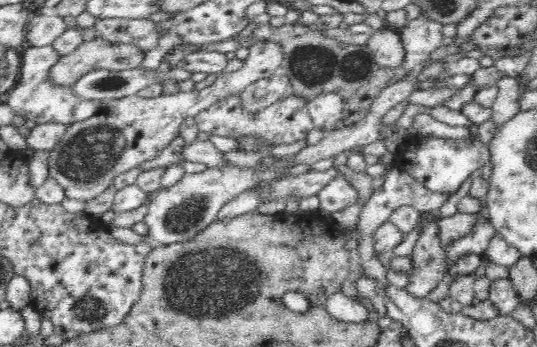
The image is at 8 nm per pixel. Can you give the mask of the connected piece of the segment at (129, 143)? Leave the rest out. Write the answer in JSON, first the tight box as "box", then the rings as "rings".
{"box":[47,38,284,204],"rings":[[[272,38],[256,40],[250,50],[243,68],[220,74],[211,86],[200,91],[178,91],[154,98],[139,95],[118,98],[91,118],[68,125],[62,139],[50,150],[47,162],[49,176],[59,183],[65,197],[71,200],[86,204],[97,198],[101,192],[113,187],[118,174],[157,158],[175,137],[181,137],[180,126],[187,117],[195,117],[227,94],[241,94],[250,84],[281,71],[284,55]]]}

